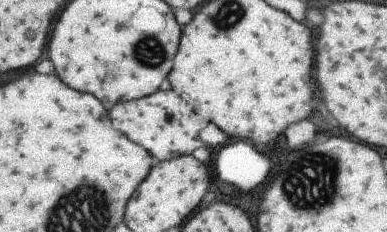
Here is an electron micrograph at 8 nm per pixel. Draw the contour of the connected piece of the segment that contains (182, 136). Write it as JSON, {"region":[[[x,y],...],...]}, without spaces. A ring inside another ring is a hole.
{"region":[[[161,89],[149,97],[118,103],[111,109],[111,121],[135,143],[142,144],[156,162],[171,161],[175,157],[188,156],[205,145],[201,131],[209,125],[209,121],[201,119],[195,109],[191,109],[192,105],[184,104],[174,90]]]}

